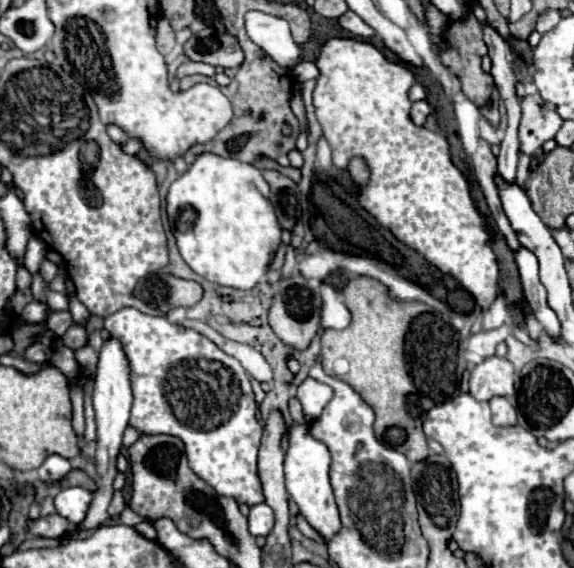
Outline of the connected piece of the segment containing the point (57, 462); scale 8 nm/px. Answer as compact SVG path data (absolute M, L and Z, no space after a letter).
M52 454L52 456L48 456L42 462L42 466L38 468L38 474L40 474L40 480L42 482L54 484L54 482L60 482L70 470L72 470L72 466L70 466L70 460L68 458L62 458L58 454Z

